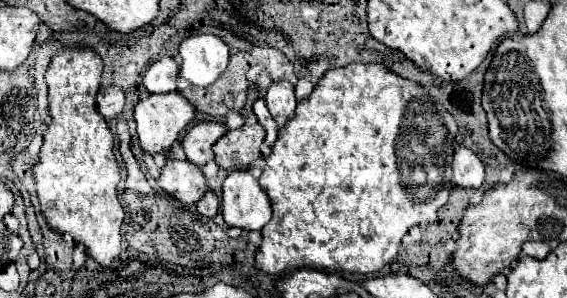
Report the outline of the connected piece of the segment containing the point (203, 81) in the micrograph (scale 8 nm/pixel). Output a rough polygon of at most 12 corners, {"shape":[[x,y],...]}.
{"shape":[[192,35],[178,47],[180,77],[212,85],[228,65],[216,35]]}

